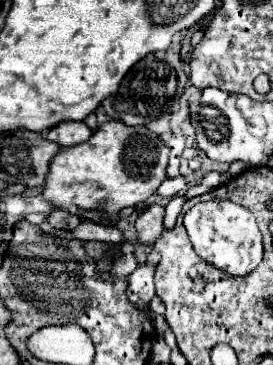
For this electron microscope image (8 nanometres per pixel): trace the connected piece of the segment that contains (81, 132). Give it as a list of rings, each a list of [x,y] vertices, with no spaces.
[[[64,121],[64,125],[58,125],[56,129],[50,129],[46,133],[46,139],[58,143],[60,147],[72,147],[72,145],[80,145],[80,143],[88,141],[90,135],[92,135],[92,131],[86,127],[86,123]]]

